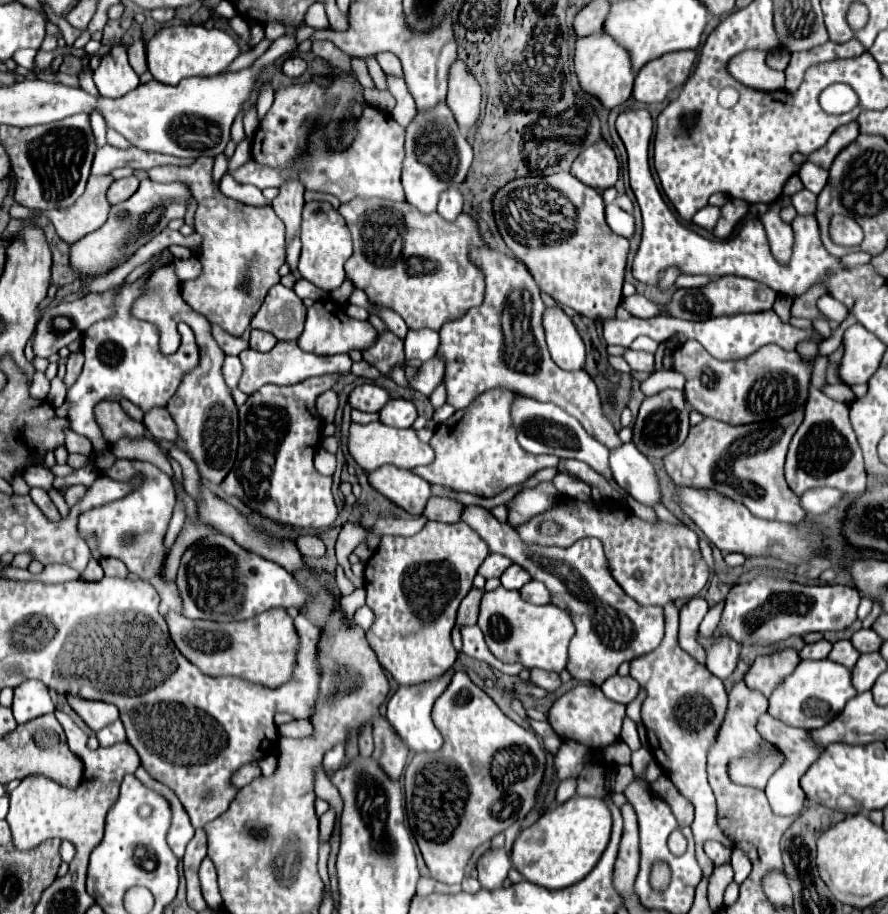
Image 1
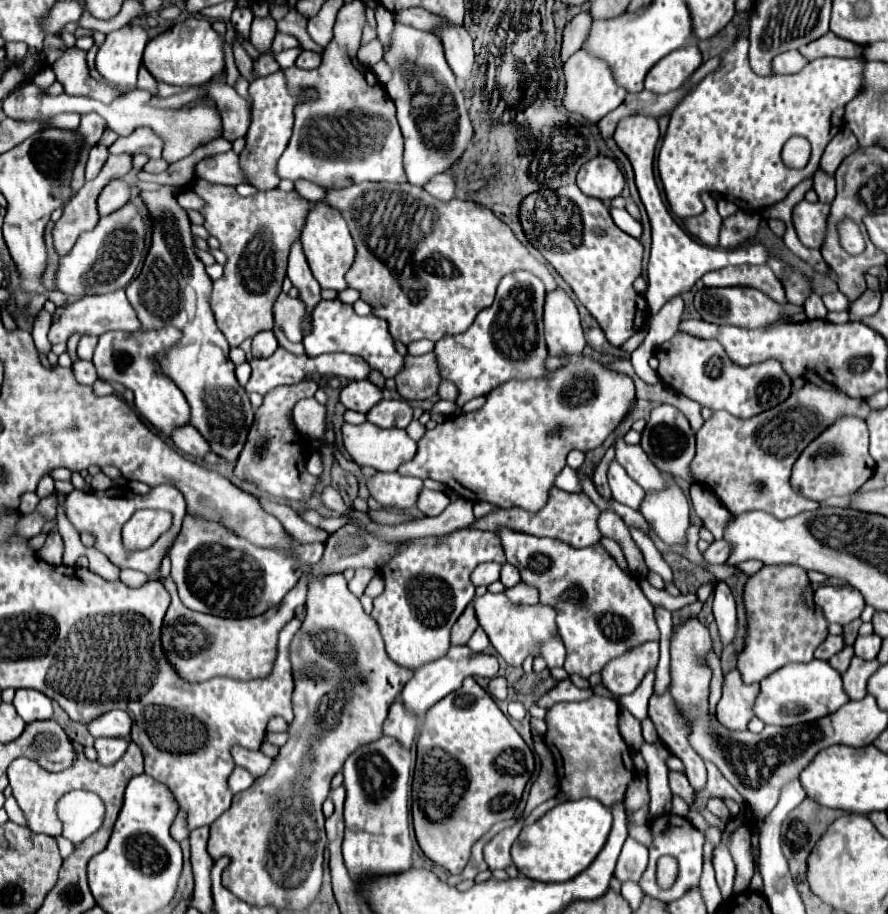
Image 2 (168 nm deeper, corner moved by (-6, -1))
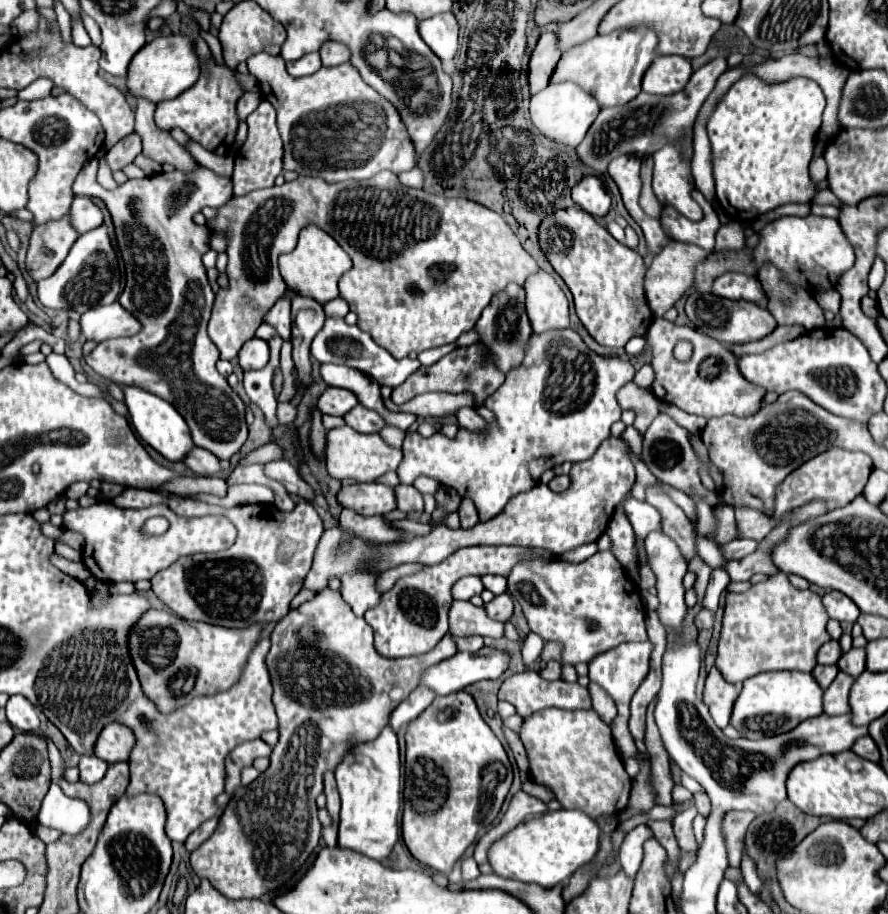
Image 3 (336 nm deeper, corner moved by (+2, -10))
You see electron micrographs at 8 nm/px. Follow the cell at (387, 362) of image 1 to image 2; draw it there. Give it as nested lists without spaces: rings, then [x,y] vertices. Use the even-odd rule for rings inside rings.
[[[435,353],[421,357],[405,355],[405,367],[395,375],[397,391],[403,399],[429,399],[437,393],[439,369],[435,363]]]

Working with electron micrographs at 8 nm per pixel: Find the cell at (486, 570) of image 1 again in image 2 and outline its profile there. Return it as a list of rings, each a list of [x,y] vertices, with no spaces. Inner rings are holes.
[[[481,563],[473,575],[471,575],[471,581],[475,585],[491,585],[493,581],[499,581],[499,575],[501,575],[501,563]]]

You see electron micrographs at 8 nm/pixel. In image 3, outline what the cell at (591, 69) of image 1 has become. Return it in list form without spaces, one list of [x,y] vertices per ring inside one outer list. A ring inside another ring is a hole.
[[[573,82],[549,84],[545,90],[531,96],[531,100],[529,100],[529,118],[531,118],[533,126],[543,136],[547,136],[553,142],[563,144],[567,148],[575,148],[585,138],[589,126],[593,124],[593,120],[597,118],[599,112],[601,112],[601,108],[599,108],[597,100],[591,94],[581,92],[581,88]]]

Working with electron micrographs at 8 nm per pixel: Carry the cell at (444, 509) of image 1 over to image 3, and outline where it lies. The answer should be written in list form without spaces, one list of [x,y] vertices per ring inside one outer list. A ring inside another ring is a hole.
[[[397,484],[393,490],[397,490],[397,508],[401,512],[415,512],[421,514],[423,512],[423,496],[419,490],[415,490],[409,484]]]

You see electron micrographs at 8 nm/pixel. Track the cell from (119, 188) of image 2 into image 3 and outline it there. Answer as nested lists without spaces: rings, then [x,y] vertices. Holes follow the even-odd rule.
[[[75,196],[69,208],[69,218],[79,234],[85,234],[103,224],[103,210],[85,196]]]

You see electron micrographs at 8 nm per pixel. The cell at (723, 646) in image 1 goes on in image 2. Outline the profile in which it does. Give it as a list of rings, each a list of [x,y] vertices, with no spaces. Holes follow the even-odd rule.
[[[719,581],[715,587],[715,597],[713,597],[713,615],[719,627],[719,637],[721,645],[729,647],[735,641],[737,633],[737,609],[735,609],[735,599],[729,591],[729,587]]]

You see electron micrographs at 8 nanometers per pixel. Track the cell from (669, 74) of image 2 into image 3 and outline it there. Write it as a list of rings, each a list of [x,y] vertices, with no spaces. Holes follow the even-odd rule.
[[[657,56],[643,76],[643,92],[675,94],[685,88],[691,78],[691,64],[681,56]]]

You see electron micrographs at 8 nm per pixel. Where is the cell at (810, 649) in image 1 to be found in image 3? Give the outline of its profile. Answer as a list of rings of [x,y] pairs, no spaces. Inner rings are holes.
[[[831,640],[831,642],[823,644],[819,654],[817,654],[819,664],[835,664],[839,658],[841,658],[841,646],[839,646],[837,640]]]

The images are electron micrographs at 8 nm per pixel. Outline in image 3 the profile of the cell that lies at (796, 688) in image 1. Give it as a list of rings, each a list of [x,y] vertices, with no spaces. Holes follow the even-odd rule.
[[[763,672],[743,682],[743,690],[737,696],[737,704],[733,704],[729,724],[745,738],[761,738],[761,732],[767,736],[785,734],[803,720],[823,714],[821,700],[823,690],[807,672]]]

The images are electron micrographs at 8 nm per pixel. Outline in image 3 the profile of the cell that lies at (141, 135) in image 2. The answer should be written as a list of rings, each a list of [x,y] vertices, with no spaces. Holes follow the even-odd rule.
[[[215,58],[207,62],[205,68],[201,68],[201,76],[193,88],[181,92],[181,96],[173,100],[159,102],[155,108],[155,124],[163,130],[171,130],[179,126],[189,138],[203,144],[209,152],[215,154],[231,154],[235,132],[237,132],[237,100],[243,96],[241,82],[237,78],[237,72],[233,72],[227,66],[217,64]],[[207,70],[207,72],[205,72]]]

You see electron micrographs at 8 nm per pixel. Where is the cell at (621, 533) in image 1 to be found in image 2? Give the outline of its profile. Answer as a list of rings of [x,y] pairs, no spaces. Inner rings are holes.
[[[721,539],[721,541],[713,541],[709,545],[709,549],[703,553],[703,559],[705,559],[705,563],[711,563],[711,565],[723,565],[727,561],[729,553],[731,553],[729,543],[725,543]]]

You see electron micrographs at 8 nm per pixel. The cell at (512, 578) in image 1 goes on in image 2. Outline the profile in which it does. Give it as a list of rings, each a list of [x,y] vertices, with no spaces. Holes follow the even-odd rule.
[[[503,565],[503,569],[501,569],[501,583],[509,589],[509,587],[513,587],[513,585],[517,585],[521,581],[521,575],[519,575],[519,571],[517,571],[517,567],[513,567],[513,565]]]

